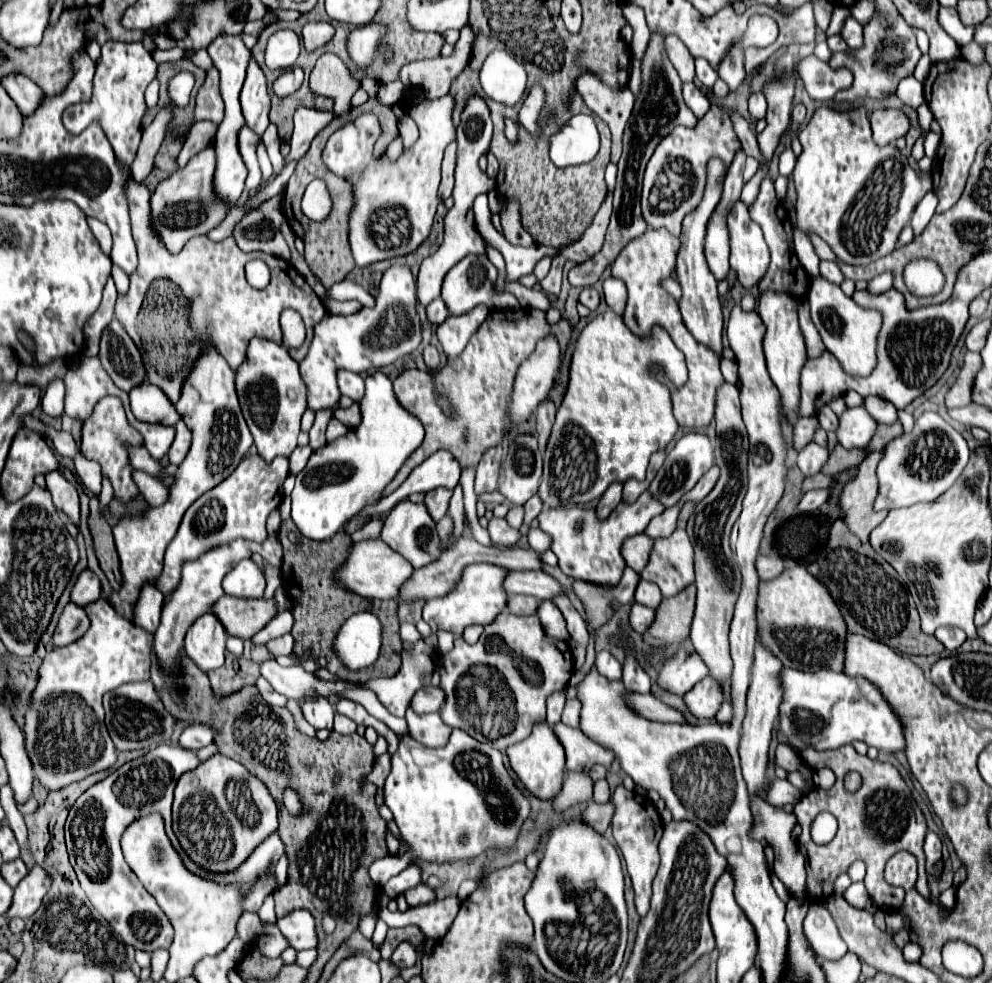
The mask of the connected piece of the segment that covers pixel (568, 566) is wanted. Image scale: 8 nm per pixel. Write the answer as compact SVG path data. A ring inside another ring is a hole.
M645 491L639 495L637 501L625 503L621 501L607 519L599 519L595 509L581 509L581 507L567 507L567 509L543 509L537 517L541 531L551 537L551 551L559 559L559 569L575 579L587 579L599 585L615 585L625 569L625 559L621 557L621 545L627 537L643 533L647 523L663 513L665 507L659 507L655 499ZM581 519L581 531L575 531L575 521Z

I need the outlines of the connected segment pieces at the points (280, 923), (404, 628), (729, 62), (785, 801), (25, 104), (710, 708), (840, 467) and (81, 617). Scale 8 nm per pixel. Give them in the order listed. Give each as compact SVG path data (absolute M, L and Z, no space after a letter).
M297 909L287 913L285 917L277 919L277 927L287 939L289 947L293 949L315 949L317 947L317 933L315 921L307 909Z
M401 623L399 635L401 635L401 641L411 641L411 643L421 639L421 635L419 635L417 629L415 629L415 625L411 625L411 623Z
M735 47L735 51L731 51L731 55L727 55L727 59L719 65L719 77L729 85L731 91L735 91L743 83L745 71L743 71L743 55L739 55L739 47Z
M771 777L771 791L767 791L767 803L777 807L789 807L801 799L801 791L791 787L787 781L779 781L777 777Z
M19 73L5 75L1 79L1 85L23 115L35 111L35 105L39 103L39 99L43 99L43 91L39 91L39 87L27 75L19 75Z
M705 677L683 695L683 701L695 717L713 719L723 703L723 695L719 695L719 687L715 687L715 683Z
M837 445L837 447L829 453L829 459L827 459L827 463L823 465L821 473L835 477L837 473L841 473L841 471L845 471L845 469L857 467L863 459L865 459L865 457L863 457L863 451L861 451L861 449L847 451L847 449L843 449L843 447Z
M67 603L57 621L57 629L53 635L55 647L63 647L63 645L79 639L87 625L89 625L89 619L87 619L87 613L83 611L83 607L79 607L75 603Z

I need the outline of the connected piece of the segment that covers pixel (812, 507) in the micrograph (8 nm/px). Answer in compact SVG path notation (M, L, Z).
M815 489L815 491L807 491L807 493L801 497L801 501L799 501L797 509L799 509L801 513L817 511L821 505L825 505L825 503L827 503L827 499L829 499L829 489Z

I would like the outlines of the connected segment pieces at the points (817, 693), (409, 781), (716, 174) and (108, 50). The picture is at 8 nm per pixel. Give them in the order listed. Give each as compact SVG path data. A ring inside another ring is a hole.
M783 667L779 673L783 687L783 701L779 705L777 729L785 735L787 745L799 755L811 747L815 751L829 751L853 741L865 741L885 753L903 751L903 729L889 703L879 695L877 687L863 677L849 677L839 671L805 673Z
M453 729L449 743L439 749L427 749L411 737L401 737L399 749L391 757L391 773L385 779L383 795L411 851L399 857L383 857L375 865L371 865L369 877L375 885L385 885L393 875L409 867L413 859L443 863L475 857L487 851L489 847L511 847L517 839L523 821L529 815L529 801L509 777L503 765L503 755L495 747L475 741L461 729Z
M719 157L709 159L709 163L707 163L707 185L705 185L705 193L703 193L703 199L701 199L699 207L695 211L691 211L689 215L685 215L685 219L683 219L681 247L679 247L679 255L677 255L677 263L675 263L675 279L677 279L677 283L683 289L683 297L679 301L683 323L693 333L693 337L697 341L709 345L717 353L721 353L721 349L723 349L721 347L723 313L721 313L721 305L719 305L719 297L717 297L717 281L715 281L713 273L709 271L709 265L707 265L705 255L703 255L703 243L705 243L707 223L709 223L715 207L721 201L725 175L727 175L727 165Z
M105 41L101 45L101 57L95 63L93 99L87 103L69 105L63 111L61 119L65 129L71 135L79 135L93 119L99 119L115 155L123 159L125 165L131 165L141 141L141 117L145 115L145 89L155 79L155 73L157 63L153 55L143 47L143 43Z

